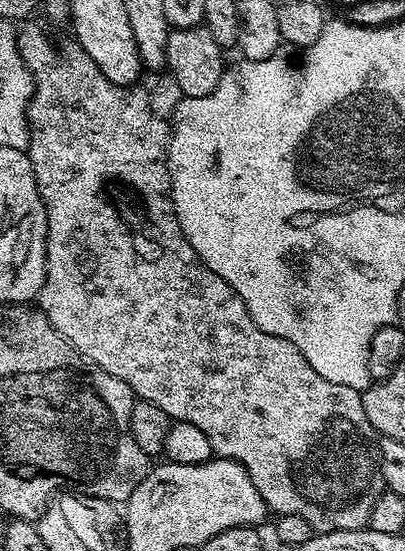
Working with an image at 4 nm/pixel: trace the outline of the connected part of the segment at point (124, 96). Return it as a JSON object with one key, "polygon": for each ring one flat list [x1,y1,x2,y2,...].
{"polygon":[[31,27,28,31,20,30,17,35,17,46,19,48,19,56,23,58,23,64,31,71,33,80,33,90,31,92,31,100,27,106,27,132,29,133,29,141,27,142,26,153,31,159,31,168,35,174,37,181,37,189,41,201,45,205,45,213,47,214,47,276,43,282,43,288,37,296,37,306,40,311,45,313,45,317,53,325,53,329,57,329,57,333,61,333,61,337,65,337,65,341,69,341,69,345,89,363,105,369,105,373,109,373,113,377,117,377,121,381,125,381,125,385,129,385,129,389,134,391,139,399,149,401,153,405,157,405,161,409,165,409,168,419,178,421,180,423,188,423,189,425,197,425,197,429,201,429,201,433,205,433,205,437,209,437,209,445,212,452,221,459,235,459,243,464,248,471,249,477,252,478,253,484,256,485,261,497,267,503,268,508,276,516,280,515,296,515,297,517,305,517,305,521,309,521,312,532,324,532,333,530,357,530,366,528,371,521,371,510,377,501,377,497,383,494,385,484,382,475,379,473,379,465,377,462,376,452,373,450,373,444,377,439,377,432,371,427,369,417,365,417,365,405,361,392,357,389,349,389,349,385,333,385,333,381,325,381,325,377,321,377,321,373,317,373,317,369,313,369,313,365,309,365,309,361,305,361,305,357,299,352,293,344,285,341,281,337,273,337,269,333,265,333,253,321,253,317,249,317,249,309,245,309,245,301,236,291,229,286,224,279,217,277,217,273,213,273,213,269,209,269,201,260,199,254,193,249,191,240,185,237,185,233,181,229,181,225,177,221,177,213,175,212,175,204,171,201,171,174,167,168,167,147,171,144,171,129,168,120,162,119,155,112,155,107,151,104,151,99,142,91,142,86,132,85,122,87,121,85,113,85,113,81,109,81,101,73,101,69,97,69,97,65,89,57,89,53,85,53,85,49,81,49,79,44,74,41,68,41,64,47,54,47,51,39,43,31]]}

